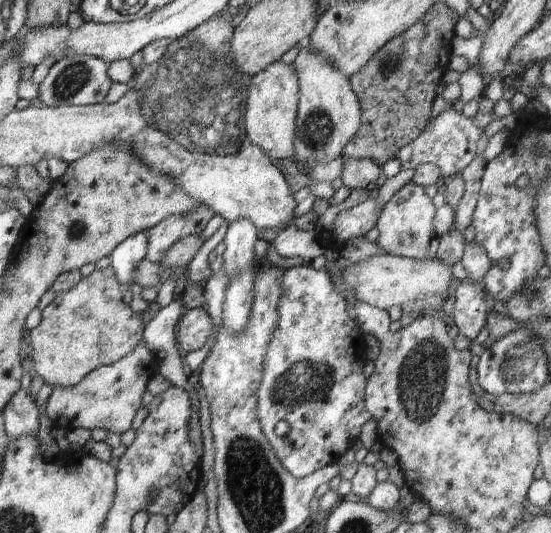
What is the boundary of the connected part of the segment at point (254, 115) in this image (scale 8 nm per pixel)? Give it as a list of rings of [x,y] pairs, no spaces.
[[[281,60],[256,73],[247,90],[247,105],[244,127],[251,144],[261,147],[263,153],[274,159],[285,159],[295,155],[295,126],[298,112],[299,80],[293,64]]]

